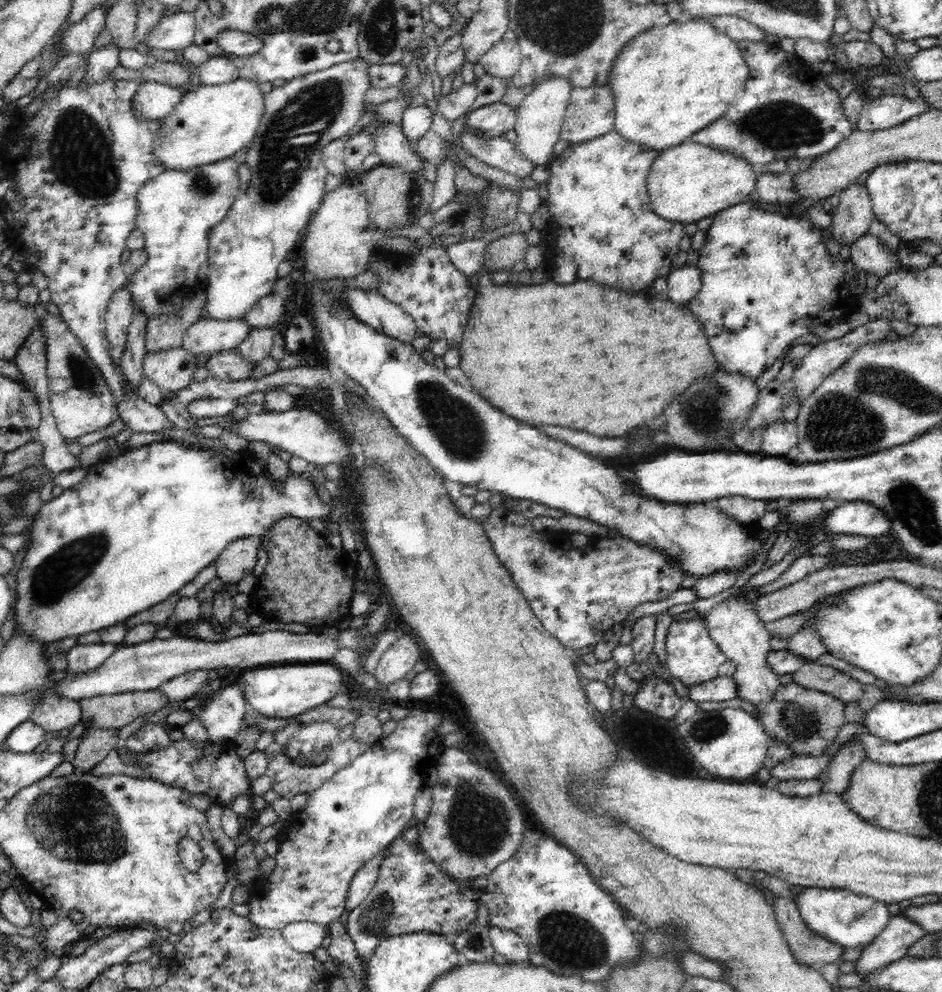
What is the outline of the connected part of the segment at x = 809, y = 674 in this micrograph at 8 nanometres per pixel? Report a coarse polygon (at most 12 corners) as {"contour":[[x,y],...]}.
{"contour":[[805,663],[792,683],[844,703],[875,704],[887,692],[832,666]]}

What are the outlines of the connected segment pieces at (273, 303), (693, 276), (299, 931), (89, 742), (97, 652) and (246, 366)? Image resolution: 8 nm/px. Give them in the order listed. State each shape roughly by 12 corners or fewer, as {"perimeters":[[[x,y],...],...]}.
{"perimeters":[[[272,292],[242,320],[252,329],[276,327],[285,300]],[[697,265],[673,267],[668,298],[689,304],[701,289]],[[290,922],[281,934],[294,950],[312,953],[329,936],[318,922]],[[118,729],[80,737],[72,766],[91,774],[115,748]],[[78,644],[67,653],[67,671],[92,672],[117,644]],[[230,349],[209,355],[218,380],[245,381],[256,365]]]}

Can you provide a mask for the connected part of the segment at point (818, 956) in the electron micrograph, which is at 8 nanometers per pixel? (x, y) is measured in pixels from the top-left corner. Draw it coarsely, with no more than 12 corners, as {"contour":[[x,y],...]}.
{"contour":[[794,898],[771,905],[792,954],[819,967],[846,950],[809,930]]}

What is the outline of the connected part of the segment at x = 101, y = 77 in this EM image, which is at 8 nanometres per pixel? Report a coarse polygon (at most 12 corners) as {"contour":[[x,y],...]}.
{"contour":[[110,44],[88,54],[81,82],[106,82],[119,65],[119,46]]}

